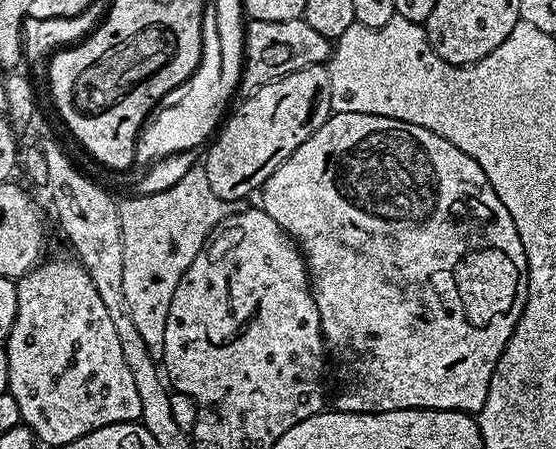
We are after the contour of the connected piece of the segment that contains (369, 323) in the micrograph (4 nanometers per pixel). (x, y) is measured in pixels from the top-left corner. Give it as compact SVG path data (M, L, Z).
M360 112L331 113L328 121L268 180L260 191L261 209L265 210L284 233L290 235L302 252L306 272L310 276L310 291L314 294L316 312L320 312L322 339L326 341L329 357L338 361L338 378L342 387L338 395L333 395L333 409L346 414L379 414L389 410L463 410L466 414L477 415L488 400L488 384L492 372L520 320L524 314L524 304L528 296L528 260L526 243L520 240L518 226L512 224L510 210L500 204L500 196L492 188L484 168L472 156L460 152L456 144L444 140L428 128L408 124L388 116L361 114Z

